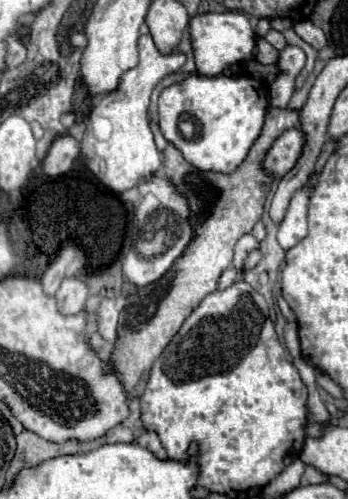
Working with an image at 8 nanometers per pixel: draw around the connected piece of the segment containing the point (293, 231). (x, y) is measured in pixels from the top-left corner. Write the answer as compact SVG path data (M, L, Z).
M306 183L302 189L298 189L294 193L294 197L290 201L286 217L284 217L284 221L280 223L280 229L278 229L278 243L284 249L294 247L308 233L306 217L308 217L308 203L310 203L312 191L314 191L312 183Z

